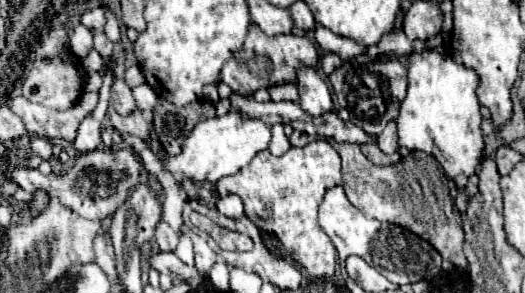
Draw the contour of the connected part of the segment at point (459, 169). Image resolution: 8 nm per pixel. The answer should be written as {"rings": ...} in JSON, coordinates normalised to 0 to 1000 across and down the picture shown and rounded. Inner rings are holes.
{"rings":[[[808,171],[800,184],[785,184],[777,266],[777,321],[762,362],[762,396],[754,403],[758,491],[773,512],[815,519],[842,560],[850,601],[869,621],[869,710],[884,737],[891,710],[891,669],[884,655],[888,614],[907,587],[922,539],[918,396],[914,348],[907,334],[914,259],[899,232],[869,218],[853,184]]]}

